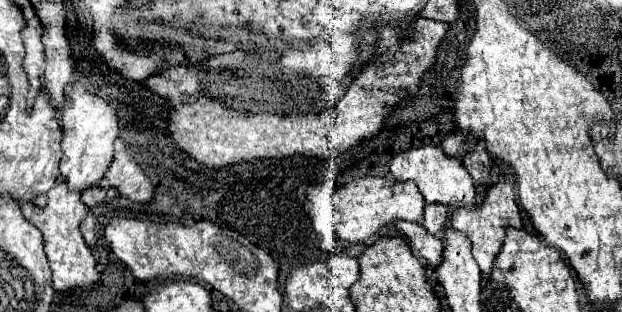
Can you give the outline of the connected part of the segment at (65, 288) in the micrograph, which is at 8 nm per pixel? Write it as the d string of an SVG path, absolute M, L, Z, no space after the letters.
M61 182L61 186L53 186L47 192L47 206L45 208L33 208L31 204L23 204L21 212L31 222L43 232L43 242L45 242L45 254L51 266L51 276L53 276L53 290L57 292L69 292L75 288L81 290L95 290L101 284L101 276L95 270L97 262L87 248L83 234L81 234L81 222L89 214L89 208L95 208L101 202L109 202L113 198L113 190L109 188L91 188L87 192L71 192L67 184Z

